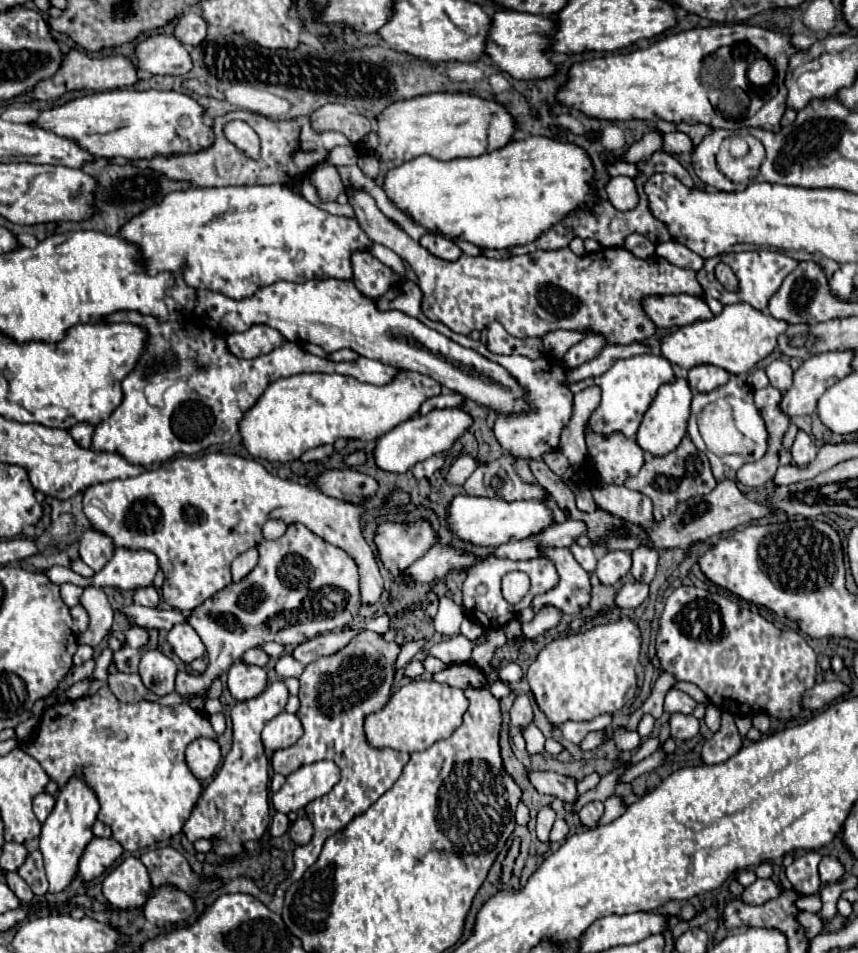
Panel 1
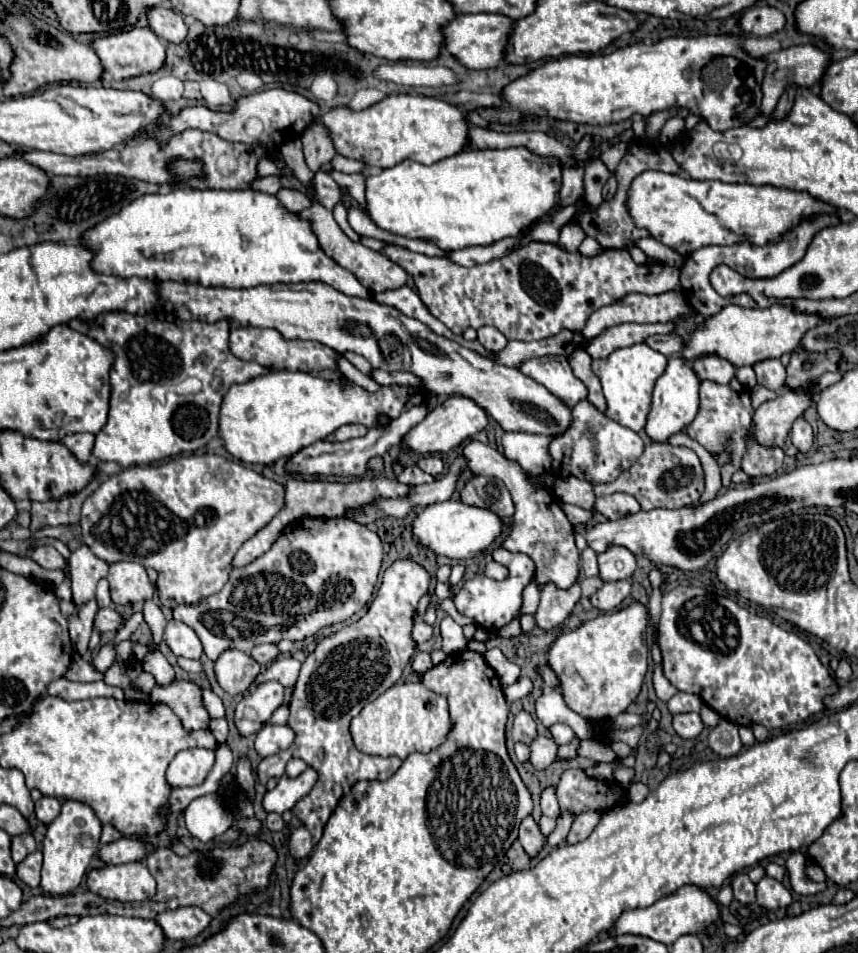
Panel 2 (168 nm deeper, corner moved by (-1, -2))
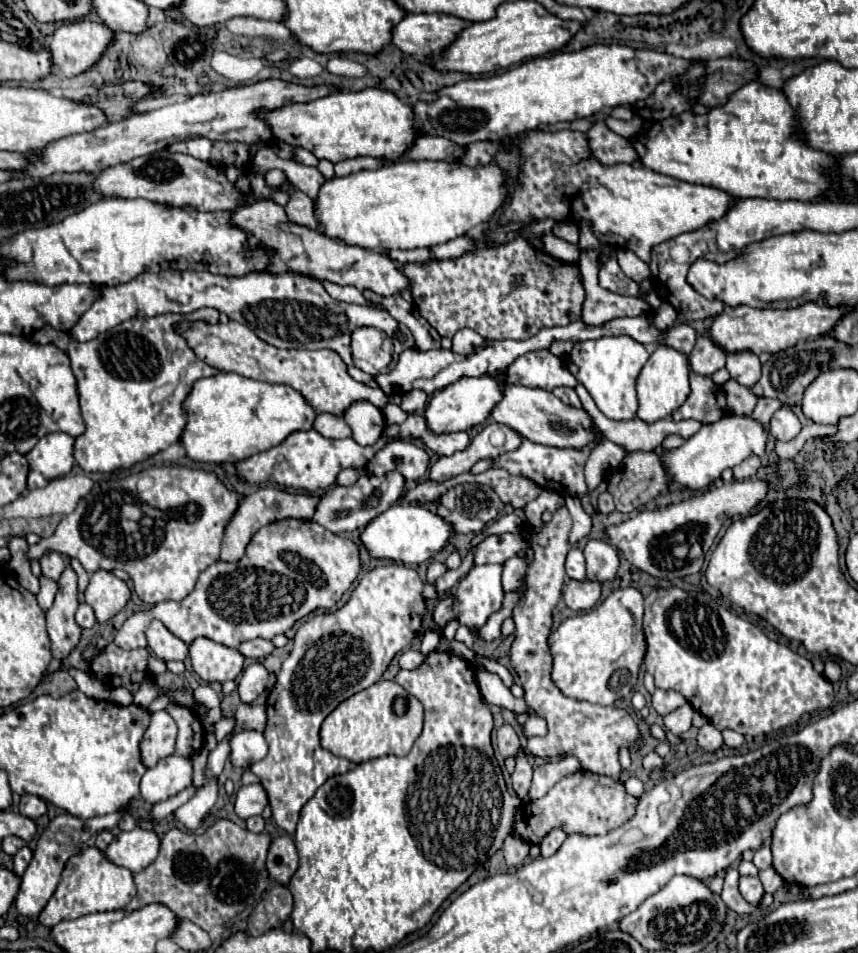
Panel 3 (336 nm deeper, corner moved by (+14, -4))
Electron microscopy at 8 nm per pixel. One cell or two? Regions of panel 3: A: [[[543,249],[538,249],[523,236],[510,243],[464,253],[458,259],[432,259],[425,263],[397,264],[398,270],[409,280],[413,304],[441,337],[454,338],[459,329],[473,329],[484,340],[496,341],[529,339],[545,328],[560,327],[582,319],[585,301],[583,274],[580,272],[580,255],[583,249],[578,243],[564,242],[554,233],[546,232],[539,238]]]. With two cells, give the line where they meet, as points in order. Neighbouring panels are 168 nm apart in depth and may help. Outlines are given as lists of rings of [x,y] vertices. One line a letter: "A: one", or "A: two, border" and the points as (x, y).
A: two, border (542, 250), (567, 262), (577, 263)

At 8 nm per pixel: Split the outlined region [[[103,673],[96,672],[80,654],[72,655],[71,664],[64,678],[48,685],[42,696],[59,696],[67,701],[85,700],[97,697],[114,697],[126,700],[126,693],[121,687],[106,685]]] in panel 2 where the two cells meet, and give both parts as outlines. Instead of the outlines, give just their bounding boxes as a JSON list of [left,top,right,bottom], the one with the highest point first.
[[64,654,103,683],[42,678,126,701]]

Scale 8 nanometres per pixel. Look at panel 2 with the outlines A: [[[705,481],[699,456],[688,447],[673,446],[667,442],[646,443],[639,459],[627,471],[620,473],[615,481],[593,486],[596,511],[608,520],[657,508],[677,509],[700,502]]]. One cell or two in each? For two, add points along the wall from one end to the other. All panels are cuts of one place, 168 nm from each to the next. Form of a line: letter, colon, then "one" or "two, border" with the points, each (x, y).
A: two, border (596, 496), (613, 492), (625, 492), (638, 503), (640, 509)

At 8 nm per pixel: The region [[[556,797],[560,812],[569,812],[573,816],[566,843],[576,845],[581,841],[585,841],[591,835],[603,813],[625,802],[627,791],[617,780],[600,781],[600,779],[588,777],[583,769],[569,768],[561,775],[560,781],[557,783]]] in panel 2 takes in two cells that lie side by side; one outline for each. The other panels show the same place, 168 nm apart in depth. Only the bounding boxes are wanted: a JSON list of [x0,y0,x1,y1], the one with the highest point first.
[[556,769,627,816],[566,811,601,845]]

